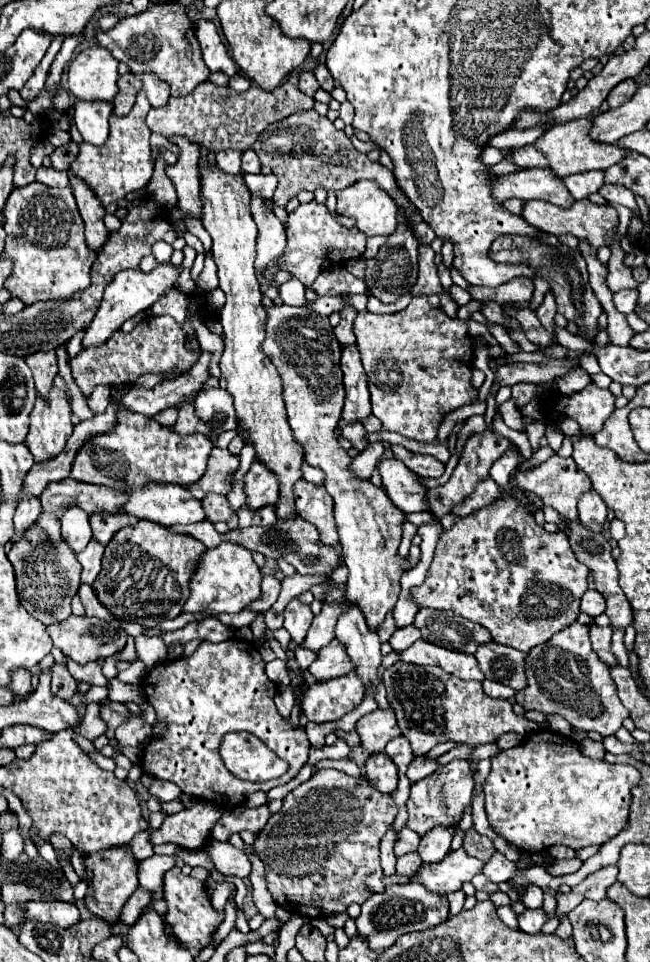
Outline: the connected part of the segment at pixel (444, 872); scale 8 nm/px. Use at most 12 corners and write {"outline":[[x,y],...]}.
{"outline":[[449,851],[421,865],[411,881],[433,893],[453,893],[481,873],[483,861]]}

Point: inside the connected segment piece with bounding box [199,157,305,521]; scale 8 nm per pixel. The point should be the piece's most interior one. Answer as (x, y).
(251, 378)

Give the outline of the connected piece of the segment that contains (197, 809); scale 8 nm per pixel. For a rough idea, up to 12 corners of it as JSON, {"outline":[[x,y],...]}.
{"outline":[[195,801],[169,815],[151,845],[175,843],[187,851],[205,849],[221,809]]}

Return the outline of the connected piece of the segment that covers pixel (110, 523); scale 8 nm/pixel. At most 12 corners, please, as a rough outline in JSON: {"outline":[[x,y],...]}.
{"outline":[[91,515],[93,539],[107,545],[133,515]]}

